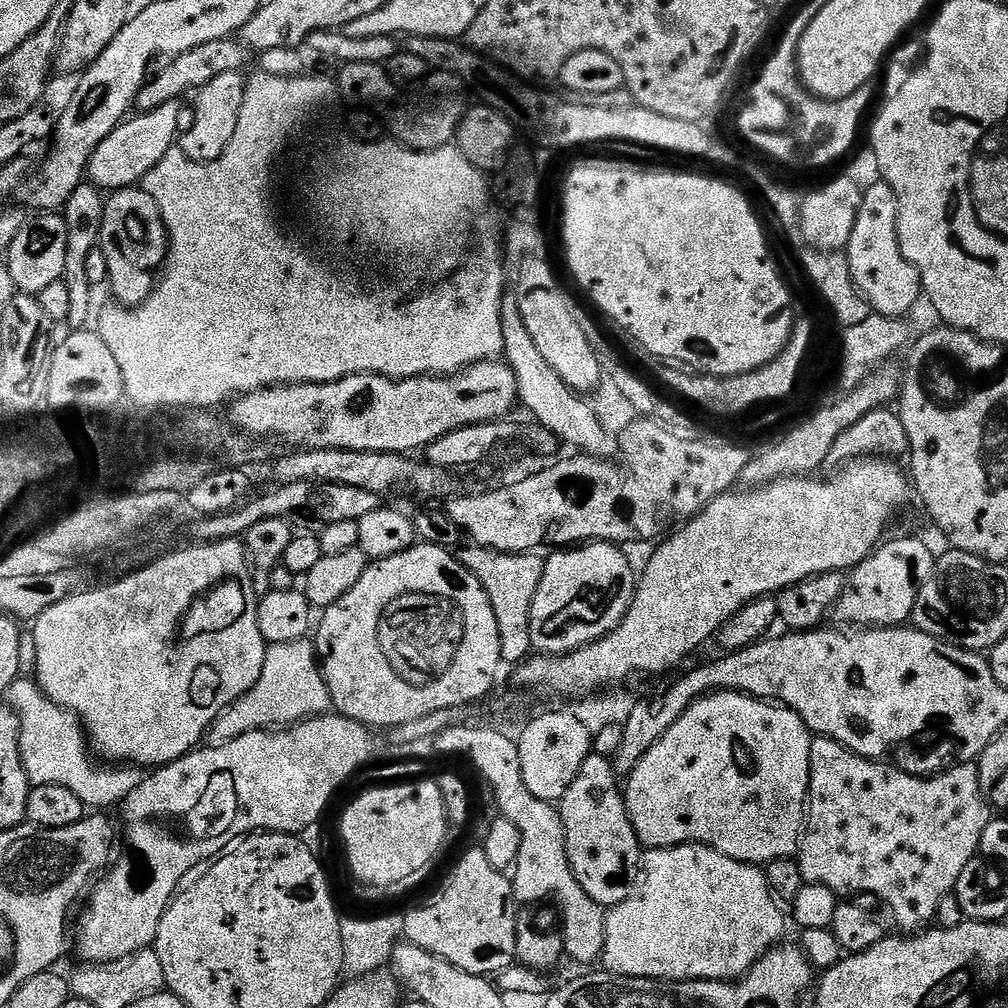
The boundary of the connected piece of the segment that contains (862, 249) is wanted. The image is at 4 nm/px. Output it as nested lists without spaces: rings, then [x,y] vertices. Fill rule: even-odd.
[[[877,179],[875,183],[868,189],[865,187],[860,197],[854,230],[846,249],[848,265],[858,290],[873,313],[904,318],[922,300],[920,275],[902,254],[898,242],[898,198],[885,180]]]

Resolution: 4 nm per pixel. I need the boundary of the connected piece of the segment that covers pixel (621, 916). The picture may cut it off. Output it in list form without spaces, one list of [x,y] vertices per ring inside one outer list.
[[[679,844],[673,848],[650,848],[643,853],[642,856],[642,879],[639,881],[638,887],[633,891],[632,895],[626,897],[621,904],[615,904],[613,908],[607,909],[604,921],[606,922],[606,942],[604,943],[604,955],[602,957],[602,964],[607,971],[611,972],[614,976],[629,976],[630,978],[638,978],[639,980],[663,980],[665,982],[675,982],[677,980],[727,980],[729,982],[738,980],[740,977],[746,975],[757,962],[765,956],[768,951],[776,947],[785,939],[784,936],[784,916],[786,920],[786,912],[780,908],[775,896],[773,896],[768,880],[765,878],[763,871],[755,864],[740,864],[734,858],[730,858],[726,854],[722,854],[713,848],[707,848],[705,844]]]

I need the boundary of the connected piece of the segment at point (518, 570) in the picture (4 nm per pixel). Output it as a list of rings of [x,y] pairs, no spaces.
[[[467,546],[458,552],[460,565],[486,590],[490,606],[494,606],[494,618],[498,618],[500,659],[505,665],[519,666],[529,659],[533,651],[530,642],[530,610],[534,606],[534,594],[538,594],[538,582],[542,582],[545,557],[532,552],[499,552],[493,548]]]

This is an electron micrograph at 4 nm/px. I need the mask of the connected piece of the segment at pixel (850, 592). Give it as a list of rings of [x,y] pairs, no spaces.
[[[908,536],[905,540],[892,540],[881,543],[872,555],[851,569],[848,576],[848,585],[840,603],[836,605],[835,615],[840,615],[848,626],[867,626],[868,628],[895,628],[904,626],[911,621],[912,611],[916,605],[916,599],[920,588],[932,577],[934,567],[934,555],[920,540]]]

